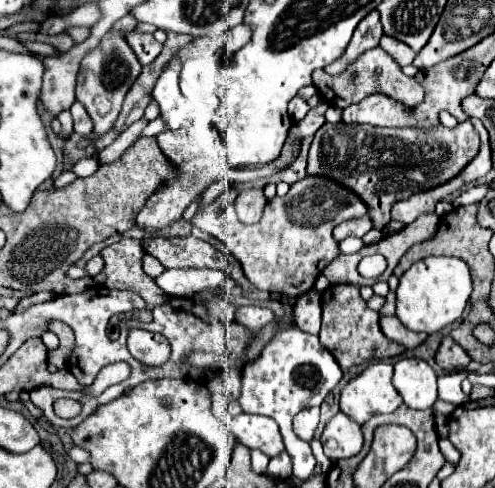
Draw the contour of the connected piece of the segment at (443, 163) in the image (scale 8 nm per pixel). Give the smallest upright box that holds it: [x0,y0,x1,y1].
[307,121,479,229]

